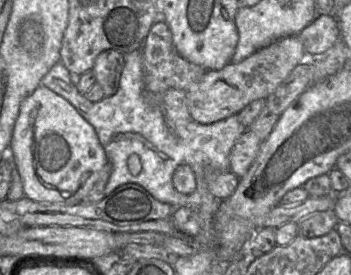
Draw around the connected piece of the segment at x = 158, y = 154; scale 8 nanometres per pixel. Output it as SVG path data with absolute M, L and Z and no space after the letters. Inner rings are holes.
M142 50L123 55L125 64L118 90L114 96L105 97L100 102L91 102L78 91L71 80L71 73L60 61L43 77L42 85L69 101L94 127L111 166L105 196L124 184L134 183L162 203L190 209L198 227L187 233L188 240L197 248L211 246L208 240L212 236L214 216L222 200L209 191L207 175L210 171L230 171L231 150L247 127L240 122L237 114L208 125L191 121L186 128L186 137L176 136L166 123L163 109L149 105L143 97ZM131 155L138 155L140 158L142 170L138 175L133 175L128 168ZM179 165L189 165L195 174L196 189L191 194L180 193L173 185L173 174Z

